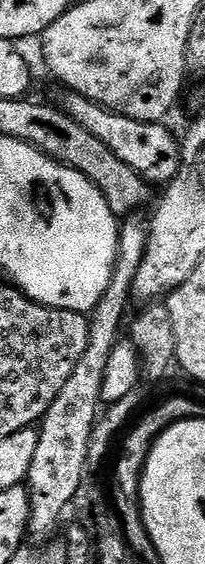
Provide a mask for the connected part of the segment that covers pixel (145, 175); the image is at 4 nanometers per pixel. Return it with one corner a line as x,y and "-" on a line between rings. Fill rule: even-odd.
66,90
63,95
60,108
64,113
72,120
76,120
76,124
88,128
88,132
92,132
92,136
96,136
100,144
105,144
117,158
124,160
124,164
128,164
128,168
132,168
132,172
136,172
145,182
149,182
151,187
165,187
166,183
178,175
182,163
180,138
179,135
174,135
166,124
120,116
107,106
88,100
88,96
80,96
75,90

